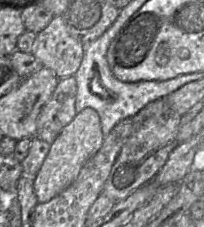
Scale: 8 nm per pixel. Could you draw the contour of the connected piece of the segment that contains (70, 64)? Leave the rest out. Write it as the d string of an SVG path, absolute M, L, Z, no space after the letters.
M54 16L48 26L36 35L32 54L43 67L53 71L59 79L71 77L81 65L84 43L68 32L61 16Z

